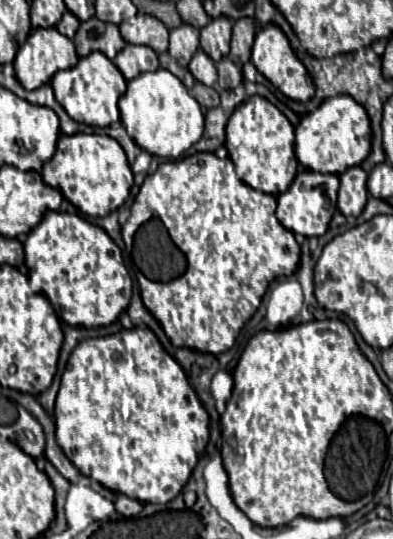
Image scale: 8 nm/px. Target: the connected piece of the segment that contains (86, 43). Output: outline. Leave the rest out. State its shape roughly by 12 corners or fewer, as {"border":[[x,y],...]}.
{"border":[[90,17],[74,45],[80,57],[102,51],[108,59],[126,45],[116,25]]}

